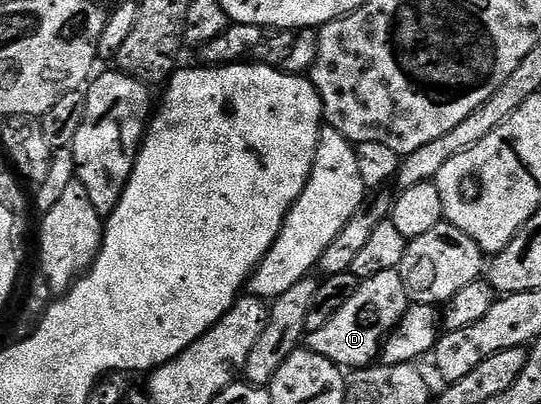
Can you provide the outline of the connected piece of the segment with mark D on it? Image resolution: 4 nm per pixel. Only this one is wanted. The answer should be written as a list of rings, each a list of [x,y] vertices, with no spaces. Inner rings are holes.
[[[399,271],[377,272],[377,276],[360,281],[357,292],[353,292],[345,308],[341,308],[341,312],[337,312],[337,316],[321,328],[321,332],[306,335],[306,349],[317,352],[317,356],[325,356],[325,360],[333,360],[333,364],[348,371],[362,370],[380,357],[387,335],[399,323],[408,305],[409,299]]]

